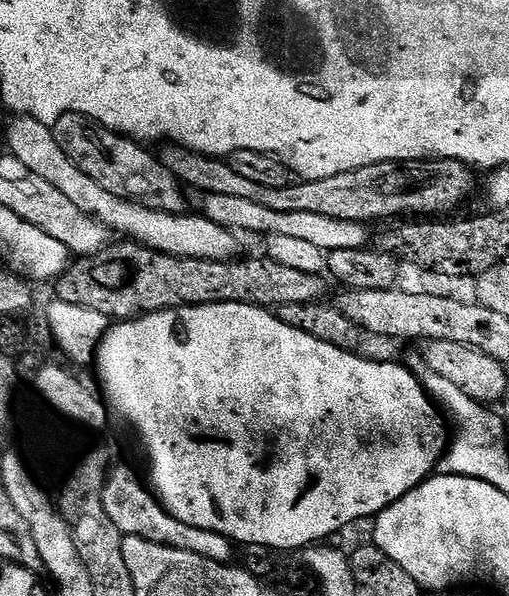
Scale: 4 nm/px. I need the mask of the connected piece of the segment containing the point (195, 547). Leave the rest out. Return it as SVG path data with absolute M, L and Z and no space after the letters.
M131 466L110 467L103 485L103 503L109 520L117 524L120 534L124 536L141 536L141 540L149 540L153 544L175 548L181 552L193 552L197 556L205 556L205 560L230 563L233 543L230 538L217 532L209 532L201 528L193 528L181 520L172 518L170 512L163 507L154 493L135 475Z

